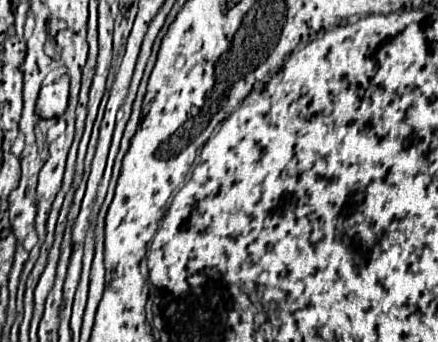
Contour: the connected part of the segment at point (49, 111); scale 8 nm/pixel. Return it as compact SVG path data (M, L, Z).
M63 75L57 83L41 89L37 99L37 113L45 119L61 115L67 107L67 97L69 97L69 77Z

